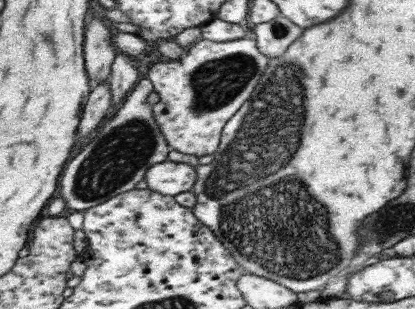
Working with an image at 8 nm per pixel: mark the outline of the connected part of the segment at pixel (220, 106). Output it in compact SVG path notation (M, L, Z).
M252 35L226 42L201 39L185 57L153 64L148 78L160 96L154 114L171 149L196 157L214 156L229 119L249 101L267 67L269 57L261 53Z

